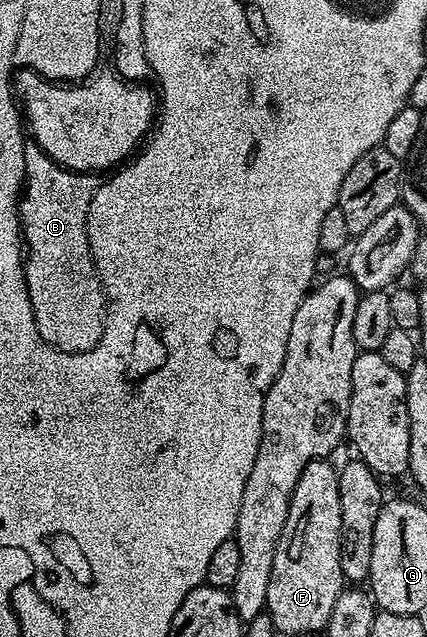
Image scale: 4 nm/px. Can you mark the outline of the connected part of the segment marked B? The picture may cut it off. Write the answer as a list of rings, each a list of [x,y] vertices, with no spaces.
[[[29,140],[25,144],[25,184],[21,191],[19,199],[19,233],[23,239],[23,269],[25,271],[25,290],[29,294],[29,299],[33,305],[33,315],[35,316],[35,324],[39,336],[43,336],[43,340],[47,340],[49,346],[53,346],[56,350],[61,350],[65,354],[78,354],[79,352],[87,352],[91,348],[95,348],[99,344],[99,340],[105,331],[105,293],[101,287],[101,281],[97,275],[97,269],[93,263],[93,254],[89,250],[89,237],[87,236],[87,216],[91,208],[91,200],[95,196],[95,192],[99,192],[102,175],[97,172],[82,172],[79,170],[67,170],[55,160],[51,160],[51,156],[47,156],[47,152],[42,146],[38,146],[36,142]]]

